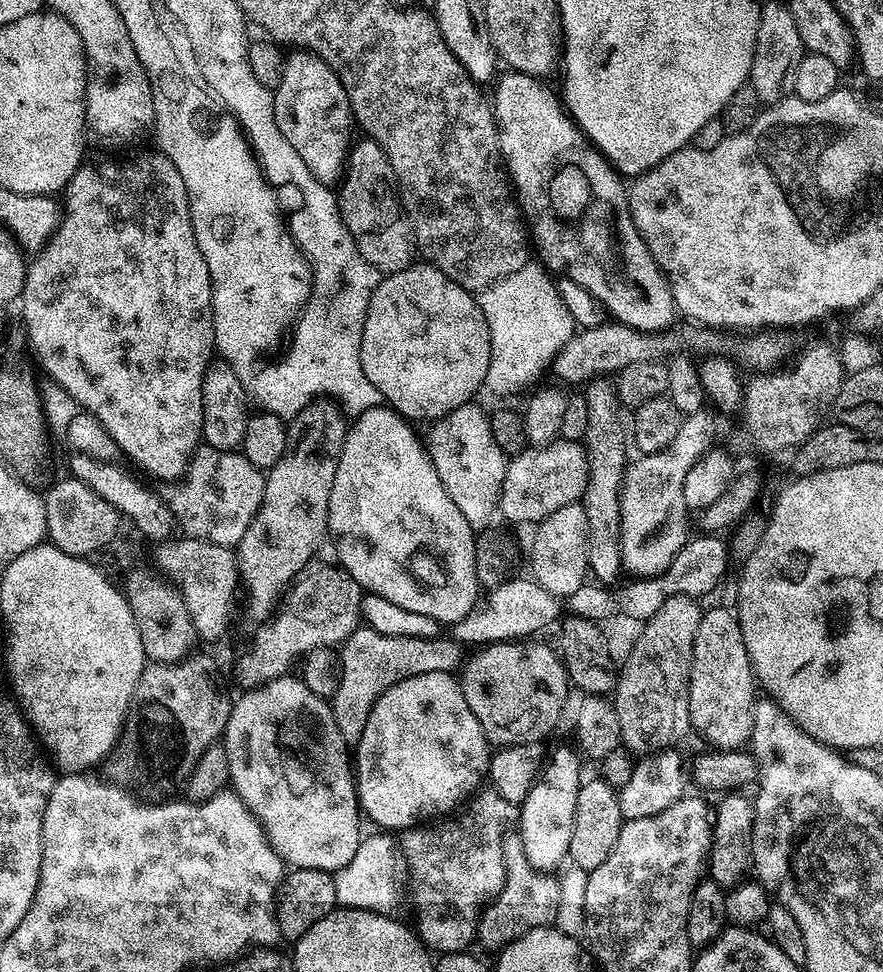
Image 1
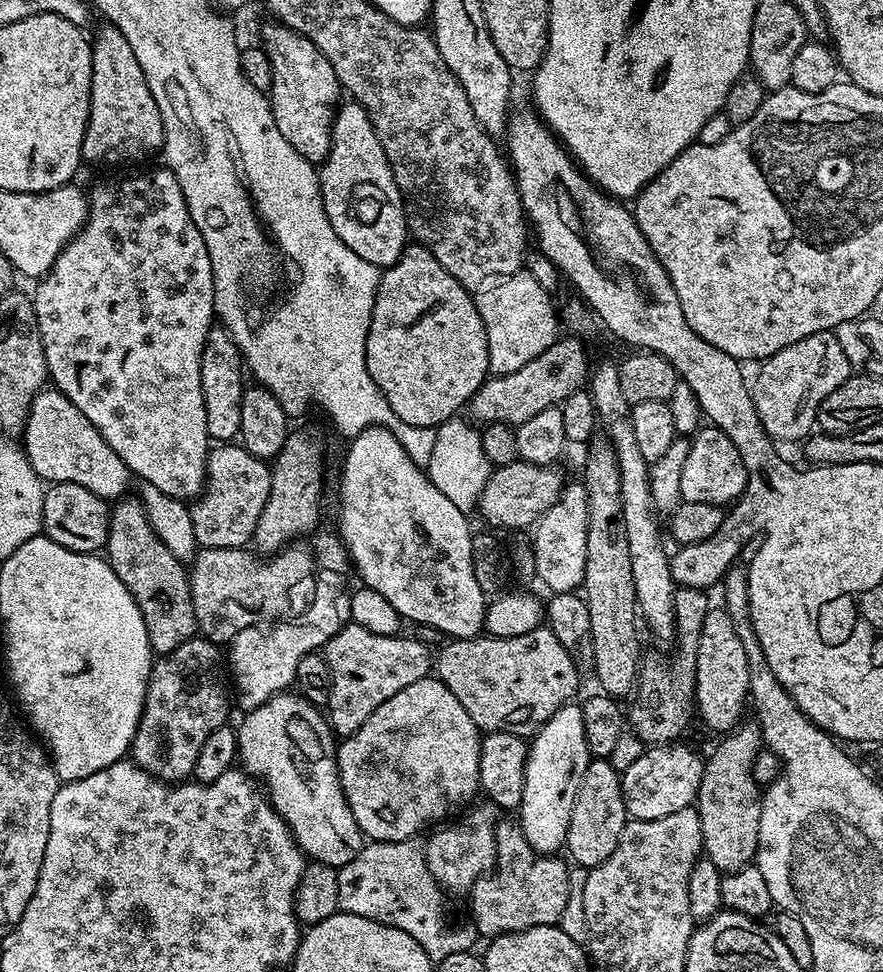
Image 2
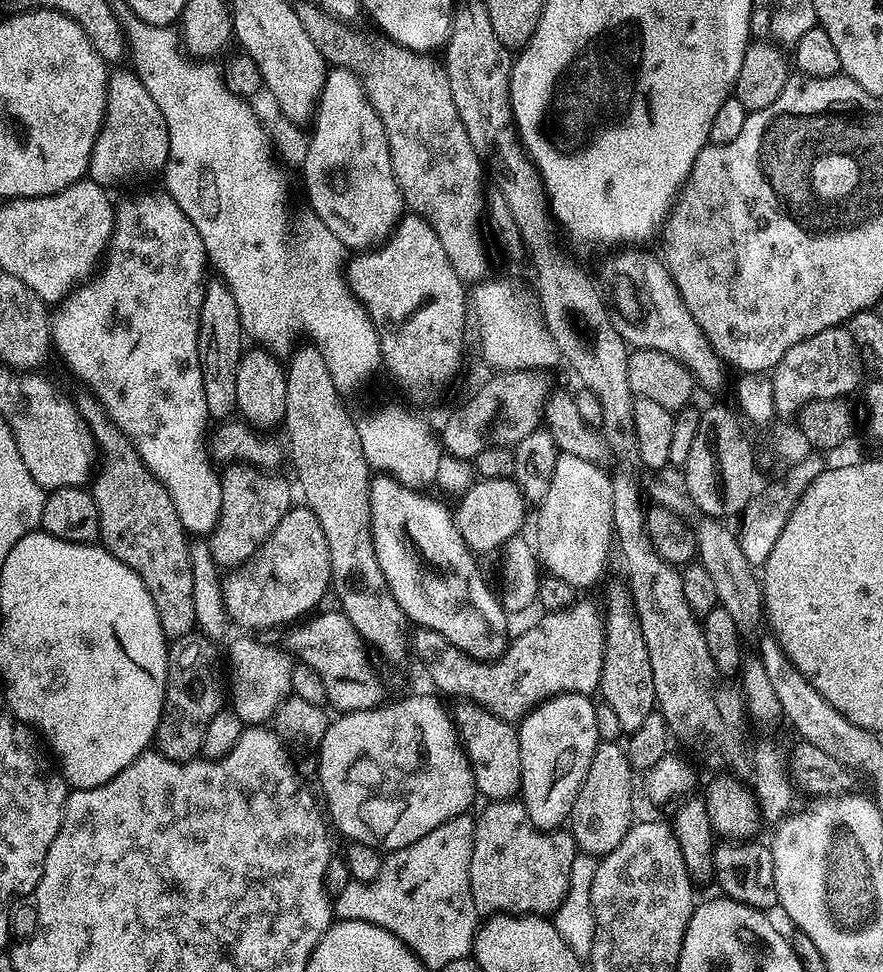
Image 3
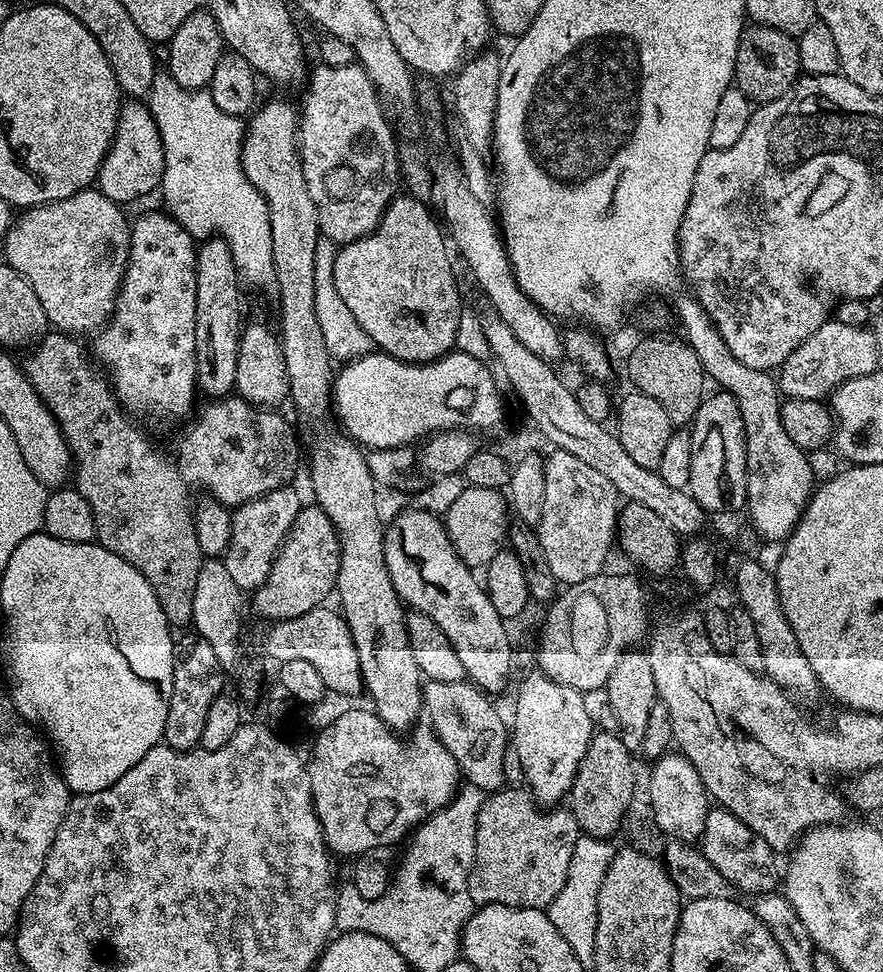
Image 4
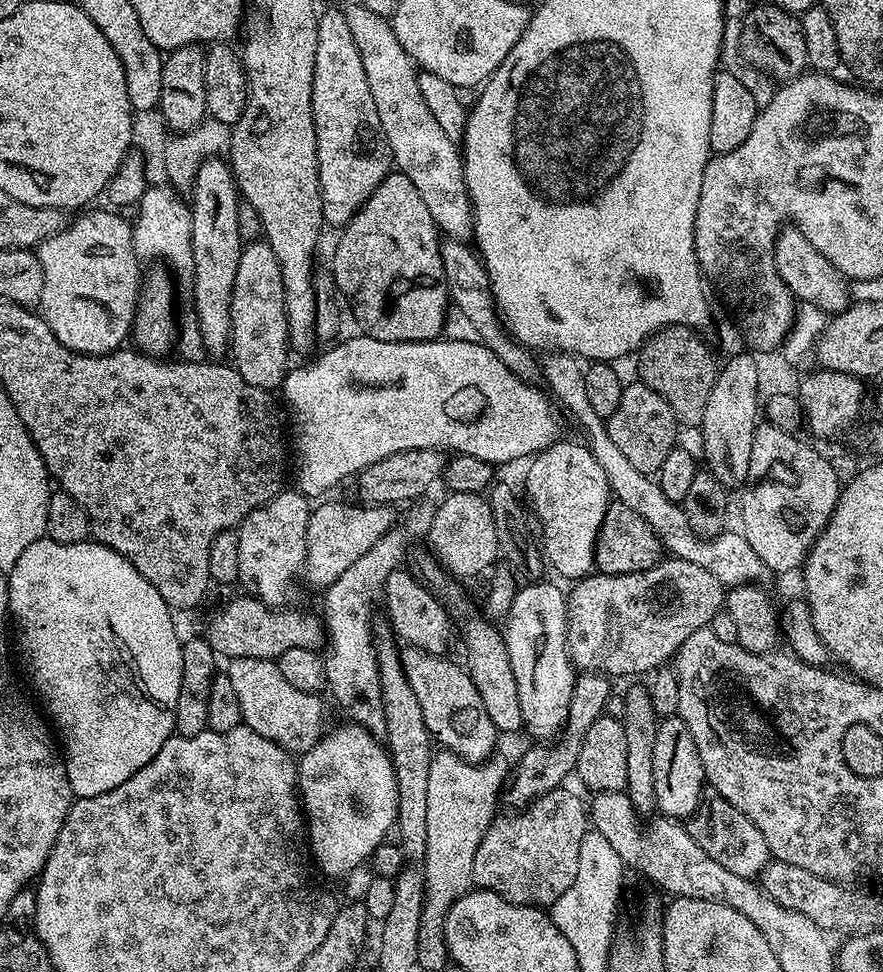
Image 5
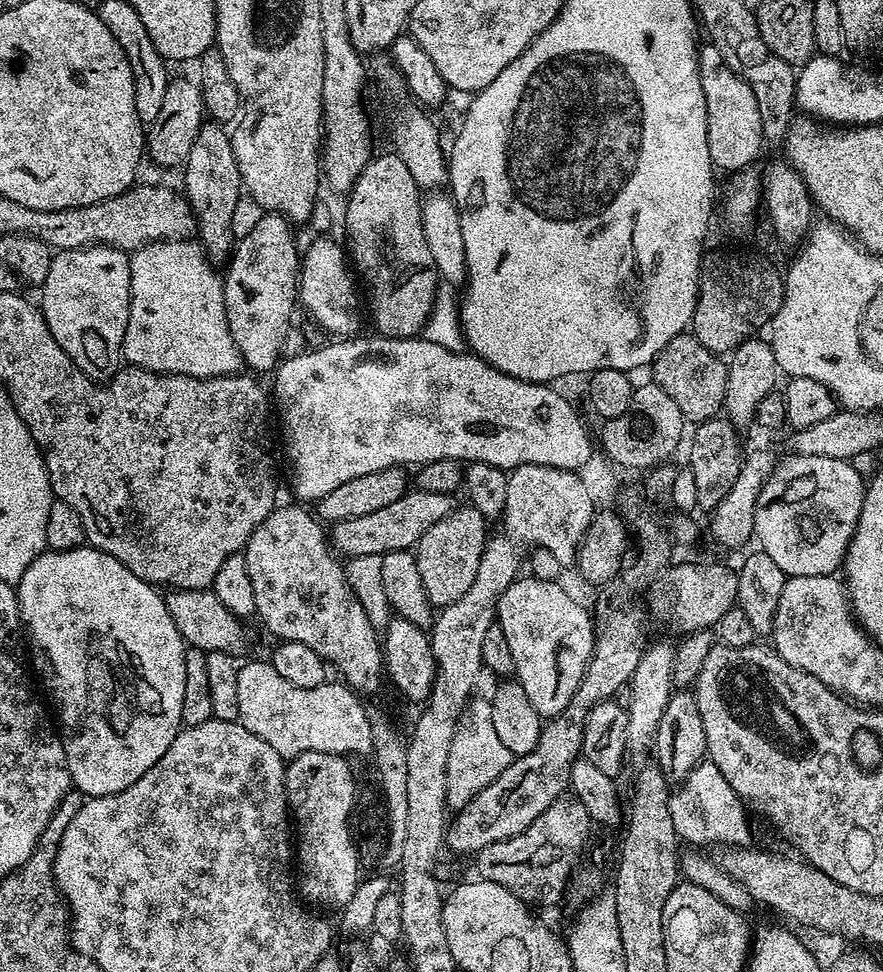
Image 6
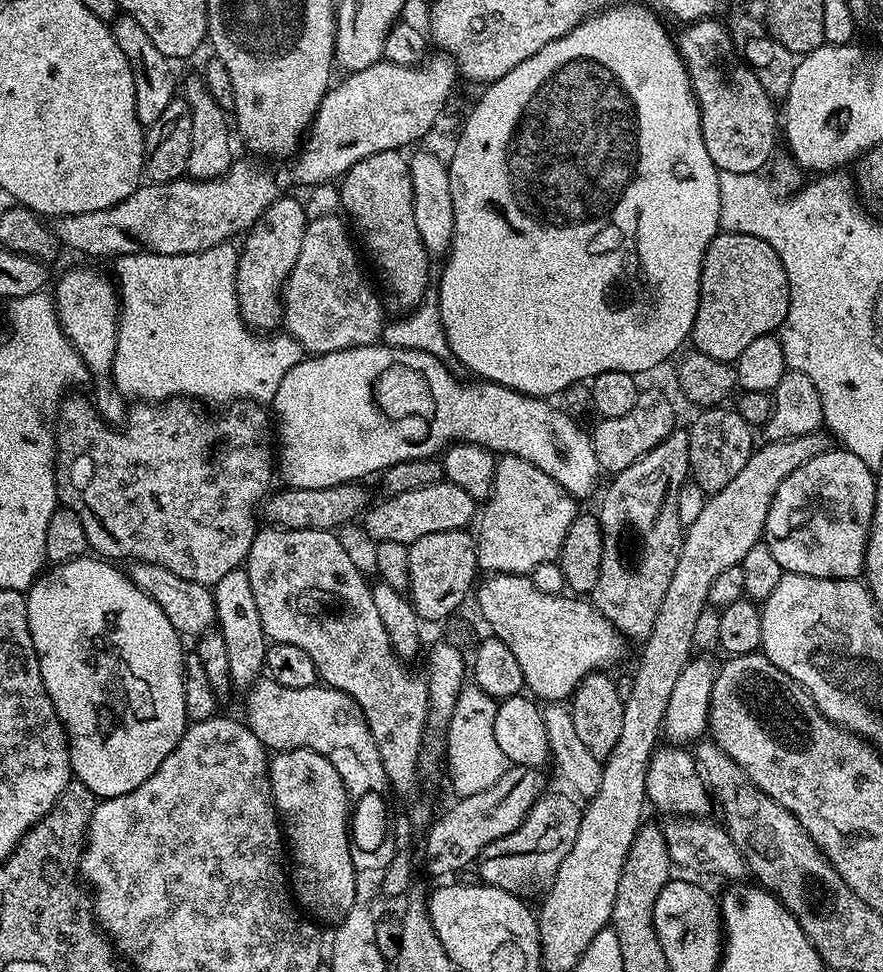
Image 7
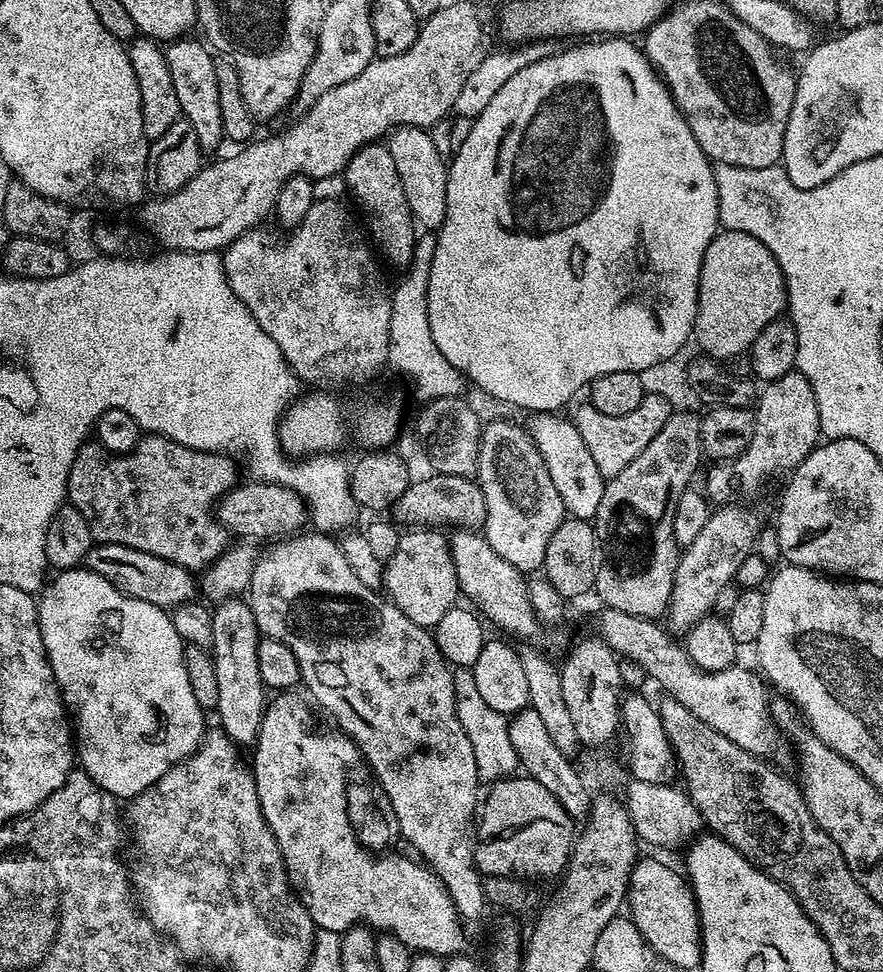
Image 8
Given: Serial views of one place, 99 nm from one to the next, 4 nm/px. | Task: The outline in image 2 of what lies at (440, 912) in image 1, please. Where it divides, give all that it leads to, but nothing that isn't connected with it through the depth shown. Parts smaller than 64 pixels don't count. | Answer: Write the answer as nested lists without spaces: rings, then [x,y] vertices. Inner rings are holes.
[[[491,802],[483,803],[478,805],[473,812],[466,813],[457,824],[445,823],[440,826],[445,826],[445,828],[437,827],[435,829],[437,832],[429,838],[428,845],[423,845],[426,866],[445,893],[467,893],[478,877],[491,872],[496,867],[498,809]]]

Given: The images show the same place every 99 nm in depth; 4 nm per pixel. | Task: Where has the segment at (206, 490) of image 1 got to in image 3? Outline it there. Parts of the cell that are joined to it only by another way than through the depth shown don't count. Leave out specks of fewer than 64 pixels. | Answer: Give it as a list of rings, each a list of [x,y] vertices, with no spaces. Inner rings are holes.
[[[232,462],[227,465],[228,469],[223,469],[220,485],[222,486],[222,510],[220,511],[220,517],[218,518],[218,522],[214,526],[214,530],[207,537],[207,543],[210,548],[210,554],[213,555],[213,561],[218,565],[221,569],[231,570],[241,564],[244,563],[245,560],[249,560],[253,554],[255,554],[259,548],[262,546],[262,542],[267,536],[274,530],[274,526],[278,526],[278,522],[282,522],[282,518],[284,515],[288,513],[289,508],[293,507],[294,500],[292,500],[292,488],[293,485],[290,483],[288,485],[288,480],[284,476],[275,476],[272,472],[259,472],[257,465],[252,462]]]

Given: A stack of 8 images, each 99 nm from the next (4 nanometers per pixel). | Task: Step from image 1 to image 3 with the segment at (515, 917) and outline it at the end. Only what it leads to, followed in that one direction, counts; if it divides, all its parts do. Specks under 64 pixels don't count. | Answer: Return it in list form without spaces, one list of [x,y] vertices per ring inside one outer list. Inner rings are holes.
[[[519,799],[494,800],[483,805],[480,817],[475,817],[474,838],[472,839],[472,857],[470,858],[470,894],[474,894],[474,906],[480,914],[511,914],[513,916],[542,916],[547,917],[555,913],[556,907],[564,901],[570,886],[570,866],[574,866],[574,858],[578,849],[571,831],[568,830],[541,830],[530,822],[530,814],[526,814],[523,803]]]

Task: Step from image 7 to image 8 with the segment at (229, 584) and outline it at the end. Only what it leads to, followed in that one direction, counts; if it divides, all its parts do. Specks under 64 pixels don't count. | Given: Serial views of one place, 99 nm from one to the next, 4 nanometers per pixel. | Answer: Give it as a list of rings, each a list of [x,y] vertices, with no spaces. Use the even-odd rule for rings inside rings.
[[[233,598],[219,601],[212,613],[214,618],[214,638],[212,639],[212,661],[216,663],[214,670],[218,677],[218,706],[215,715],[220,715],[219,731],[225,732],[238,746],[255,745],[256,738],[260,734],[260,723],[264,717],[266,707],[266,689],[262,682],[262,674],[258,670],[258,646],[261,642],[259,628],[256,627],[256,619],[252,613],[247,599]]]

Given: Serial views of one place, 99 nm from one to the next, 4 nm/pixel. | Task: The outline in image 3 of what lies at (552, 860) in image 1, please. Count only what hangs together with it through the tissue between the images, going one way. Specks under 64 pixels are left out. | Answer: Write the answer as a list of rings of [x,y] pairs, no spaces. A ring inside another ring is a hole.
[[[561,692],[543,700],[519,721],[522,774],[518,796],[536,828],[556,830],[563,825],[560,824],[563,820],[565,823],[571,817],[582,778],[586,778],[586,770],[590,770],[590,758],[594,758],[594,750],[601,743],[594,722],[595,713],[592,696]]]

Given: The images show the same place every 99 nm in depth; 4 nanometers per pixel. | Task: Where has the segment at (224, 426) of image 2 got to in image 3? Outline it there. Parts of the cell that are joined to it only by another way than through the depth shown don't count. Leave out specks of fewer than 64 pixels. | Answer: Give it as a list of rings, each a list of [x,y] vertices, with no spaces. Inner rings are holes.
[[[220,278],[209,279],[204,285],[204,298],[202,300],[202,310],[200,311],[200,329],[198,330],[198,358],[202,366],[202,394],[206,394],[206,410],[209,417],[216,422],[224,422],[229,419],[228,415],[236,412],[236,395],[238,386],[236,385],[236,375],[240,369],[240,357],[242,347],[240,343],[245,343],[246,337],[244,329],[240,326],[240,315],[238,306],[234,302],[234,294]]]

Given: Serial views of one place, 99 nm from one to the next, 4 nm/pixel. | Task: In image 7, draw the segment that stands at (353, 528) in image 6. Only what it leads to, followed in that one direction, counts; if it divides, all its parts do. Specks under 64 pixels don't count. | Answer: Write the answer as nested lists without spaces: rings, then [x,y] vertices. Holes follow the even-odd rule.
[[[441,482],[421,489],[406,490],[404,493],[389,495],[381,504],[373,503],[363,513],[362,527],[373,540],[389,540],[412,544],[426,534],[438,534],[442,530],[467,529],[478,512],[477,501],[462,490],[462,486]]]

